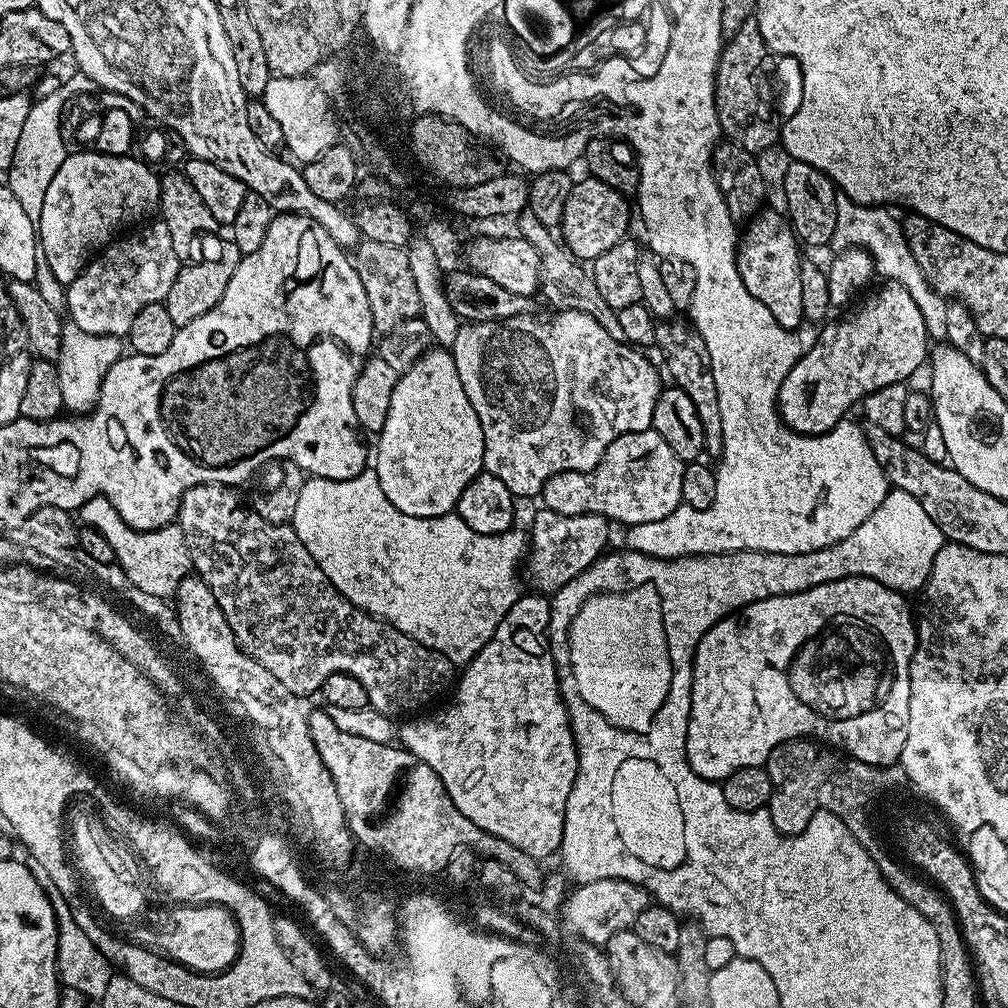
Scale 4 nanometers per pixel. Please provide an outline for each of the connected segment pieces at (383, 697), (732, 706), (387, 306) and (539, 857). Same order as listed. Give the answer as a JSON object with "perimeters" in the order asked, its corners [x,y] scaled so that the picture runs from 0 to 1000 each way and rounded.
{"perimeters":[[[[197,480],[185,486],[185,490],[179,496],[177,519],[187,539],[187,552],[190,556],[193,570],[202,575],[204,581],[208,581],[208,585],[212,585],[212,593],[216,593],[216,601],[220,601],[220,609],[224,609],[224,617],[228,617],[228,625],[232,625],[234,638],[246,650],[252,652],[257,659],[264,661],[264,665],[268,665],[268,669],[272,669],[272,673],[276,673],[276,677],[280,677],[280,681],[284,681],[284,685],[288,685],[293,690],[305,692],[309,687],[316,688],[320,684],[323,673],[327,673],[327,669],[332,667],[347,669],[351,673],[355,673],[355,677],[359,677],[359,681],[363,683],[366,702],[375,704],[380,710],[394,712],[393,710],[402,709],[401,711],[404,711],[406,708],[416,707],[413,706],[416,702],[431,697],[443,683],[445,686],[449,682],[454,667],[441,651],[435,649],[435,645],[427,645],[423,641],[419,641],[419,637],[399,629],[399,625],[395,625],[390,619],[382,619],[380,615],[368,611],[366,607],[352,603],[323,573],[323,569],[319,569],[315,558],[312,558],[312,554],[308,554],[308,546],[304,546],[304,542],[300,542],[300,538],[289,519],[269,520],[264,518],[264,514],[260,514],[257,507],[250,505],[249,508],[248,505],[241,504],[237,494],[234,493],[234,488],[233,483],[225,480]]],[[[844,571],[843,573],[835,573],[834,575],[828,575],[827,577],[819,577],[818,579],[813,579],[808,581],[804,585],[796,585],[795,587],[789,587],[783,591],[765,591],[759,595],[753,595],[747,599],[741,599],[739,603],[734,604],[733,607],[727,607],[725,611],[718,612],[701,627],[701,629],[694,634],[690,647],[687,651],[687,714],[692,716],[692,714],[702,714],[706,710],[706,719],[703,722],[694,723],[690,716],[684,717],[683,720],[683,734],[688,736],[688,734],[702,734],[706,730],[706,750],[707,754],[703,756],[702,763],[697,763],[696,769],[698,773],[717,776],[724,768],[728,768],[728,764],[736,764],[737,762],[752,762],[761,759],[764,748],[774,738],[780,737],[781,734],[792,734],[795,732],[813,732],[810,730],[817,730],[816,737],[821,740],[828,740],[830,743],[836,744],[840,749],[846,750],[848,754],[854,754],[860,758],[868,758],[870,760],[880,760],[890,757],[893,749],[895,748],[895,740],[899,740],[899,720],[903,716],[903,673],[901,672],[901,662],[905,656],[905,650],[909,644],[909,615],[907,614],[907,603],[901,600],[902,592],[895,587],[888,587],[885,583],[875,581],[875,577],[870,575],[864,575],[858,571]]],[[[358,237],[351,247],[353,271],[355,276],[359,276],[363,300],[367,300],[369,324],[381,331],[388,329],[399,319],[414,316],[418,313],[415,285],[411,280],[405,253],[401,246],[387,244],[387,240],[367,240],[362,237]]],[[[517,590],[516,594],[510,597],[510,601],[506,601],[506,605],[490,625],[486,637],[482,637],[482,641],[478,641],[478,645],[474,645],[474,649],[465,659],[459,660],[458,666],[450,679],[452,691],[448,694],[448,703],[441,710],[429,710],[426,714],[406,713],[404,715],[406,718],[398,726],[396,723],[395,734],[400,741],[413,749],[416,754],[422,754],[424,758],[432,761],[433,767],[437,769],[438,776],[448,787],[450,800],[454,800],[454,804],[458,804],[458,808],[462,808],[462,812],[466,812],[466,815],[470,815],[470,819],[474,819],[479,825],[485,825],[488,829],[506,835],[506,839],[526,847],[533,855],[540,855],[540,852],[547,845],[549,848],[556,844],[556,836],[560,826],[560,805],[573,764],[573,748],[571,747],[571,733],[567,727],[567,718],[563,715],[563,702],[560,699],[560,694],[556,690],[556,675],[554,670],[552,671],[554,660],[544,637],[546,626],[544,618],[548,612],[548,600],[539,590],[527,590]]]]}

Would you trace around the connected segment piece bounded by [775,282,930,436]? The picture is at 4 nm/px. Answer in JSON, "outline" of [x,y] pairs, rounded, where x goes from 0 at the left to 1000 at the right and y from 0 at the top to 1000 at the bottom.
{"outline":[[[877,280],[877,283],[875,283],[870,290],[863,291],[862,294],[850,304],[849,310],[843,311],[842,313],[835,314],[834,317],[827,317],[828,316],[818,320],[816,324],[814,324],[818,325],[814,327],[813,334],[812,334],[803,345],[801,342],[800,348],[795,352],[793,359],[786,364],[784,371],[780,371],[780,375],[774,378],[774,390],[770,392],[769,404],[772,406],[774,416],[778,418],[778,422],[780,422],[781,425],[785,425],[788,429],[794,429],[798,433],[811,433],[816,429],[822,429],[828,421],[834,420],[834,418],[840,414],[837,412],[839,412],[848,401],[850,404],[862,389],[875,387],[875,383],[895,381],[904,378],[904,373],[907,372],[913,364],[916,366],[919,358],[922,356],[923,334],[919,327],[917,313],[915,312],[915,308],[911,308],[911,304],[907,301],[907,296],[903,296],[903,288],[899,288],[899,284]]]}

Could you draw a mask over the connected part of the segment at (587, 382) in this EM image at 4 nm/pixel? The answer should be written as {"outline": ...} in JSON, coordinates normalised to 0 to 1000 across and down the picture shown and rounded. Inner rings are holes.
{"outline":[[[552,308],[547,312],[545,317],[521,312],[505,313],[502,320],[460,319],[446,344],[458,384],[478,419],[479,467],[502,478],[512,494],[535,493],[540,479],[555,468],[584,468],[593,462],[611,433],[646,425],[649,399],[657,388],[650,363],[634,344],[605,335],[585,312],[573,308]]]}

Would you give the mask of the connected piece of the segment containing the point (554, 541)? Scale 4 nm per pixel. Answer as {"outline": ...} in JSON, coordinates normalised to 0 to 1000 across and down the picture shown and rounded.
{"outline":[[[542,503],[535,505],[536,509],[528,516],[526,539],[522,549],[522,563],[524,560],[524,575],[531,586],[536,589],[551,589],[562,577],[573,573],[573,569],[580,567],[591,556],[600,551],[603,540],[603,524],[605,517],[593,510],[577,510],[576,512],[563,512],[554,510]]]}

